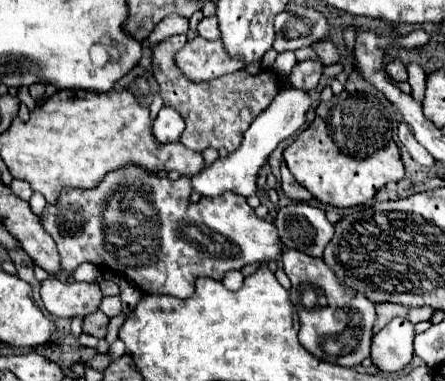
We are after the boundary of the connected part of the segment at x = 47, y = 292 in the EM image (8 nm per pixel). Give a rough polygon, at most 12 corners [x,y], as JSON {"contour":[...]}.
{"contour":[[41,283],[45,309],[55,317],[95,313],[97,283]]}

